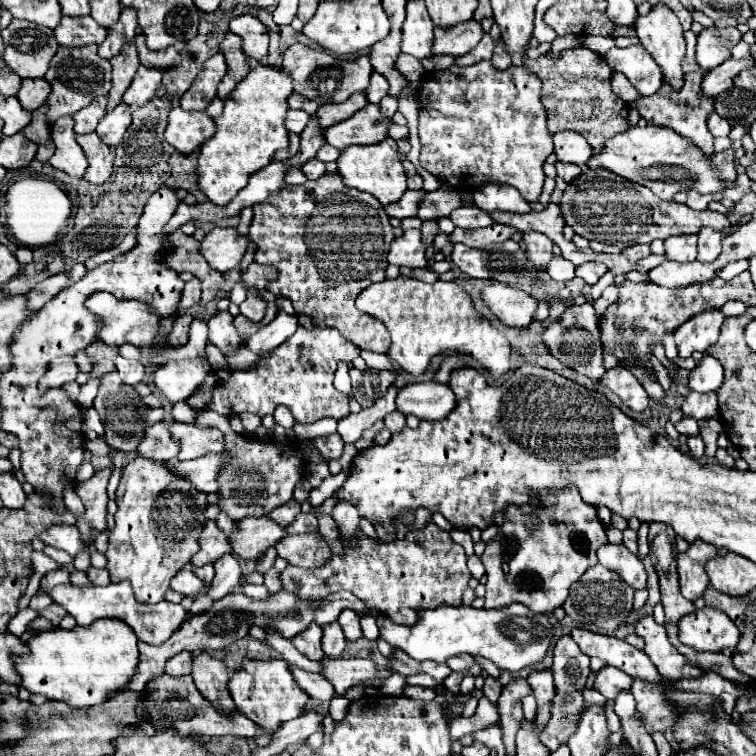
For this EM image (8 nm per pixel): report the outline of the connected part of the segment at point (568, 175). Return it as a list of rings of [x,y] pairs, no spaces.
[[[556,162],[554,164],[556,166],[556,170],[558,170],[558,176],[562,178],[562,180],[572,180],[574,176],[578,176],[582,170],[580,170],[580,166],[576,166],[576,164],[566,164],[566,162]]]

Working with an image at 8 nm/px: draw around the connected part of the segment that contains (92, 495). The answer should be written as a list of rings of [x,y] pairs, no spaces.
[[[112,468],[98,470],[90,480],[86,482],[76,482],[74,492],[80,496],[80,500],[86,506],[84,518],[78,520],[78,528],[82,532],[82,538],[88,542],[90,540],[90,528],[104,530],[106,528],[106,504],[108,504],[108,494],[106,486],[112,476]]]

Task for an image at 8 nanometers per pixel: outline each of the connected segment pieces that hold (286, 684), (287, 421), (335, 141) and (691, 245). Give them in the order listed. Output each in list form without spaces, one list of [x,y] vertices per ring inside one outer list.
[[[282,660],[248,662],[236,674],[232,674],[228,690],[232,694],[232,700],[236,702],[236,708],[270,734],[274,734],[282,722],[298,718],[298,714],[304,712],[304,706],[308,702],[308,696],[298,688],[288,664]]]
[[[280,406],[280,408],[274,410],[274,420],[276,420],[276,424],[280,424],[280,426],[284,426],[284,428],[292,428],[292,426],[296,424],[292,412],[290,412],[286,406]]]
[[[366,104],[358,110],[350,120],[342,124],[334,124],[326,128],[326,140],[338,150],[346,150],[348,146],[360,144],[378,144],[388,138],[388,128],[392,120],[382,114],[380,104]]]
[[[682,234],[682,236],[670,236],[664,240],[666,244],[666,256],[668,260],[676,262],[692,262],[696,260],[696,236],[694,234]]]

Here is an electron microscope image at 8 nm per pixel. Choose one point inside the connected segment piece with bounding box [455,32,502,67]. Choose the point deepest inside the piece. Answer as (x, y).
(484, 50)

